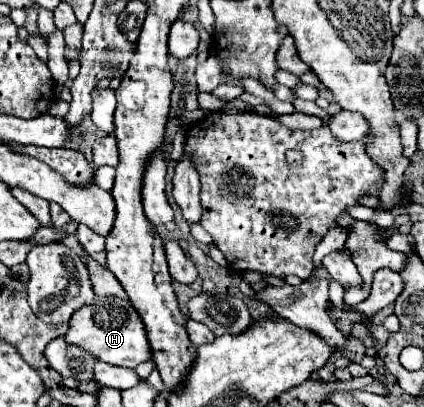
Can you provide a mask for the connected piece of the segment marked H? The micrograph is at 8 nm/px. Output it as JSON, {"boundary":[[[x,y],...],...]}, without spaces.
{"boundary":[[[97,297],[91,305],[85,305],[77,313],[73,313],[73,317],[69,319],[69,331],[65,339],[71,345],[81,345],[99,361],[111,365],[135,369],[139,363],[149,361],[153,357],[145,323],[137,309],[133,309],[129,299],[121,301],[119,297]]]}

